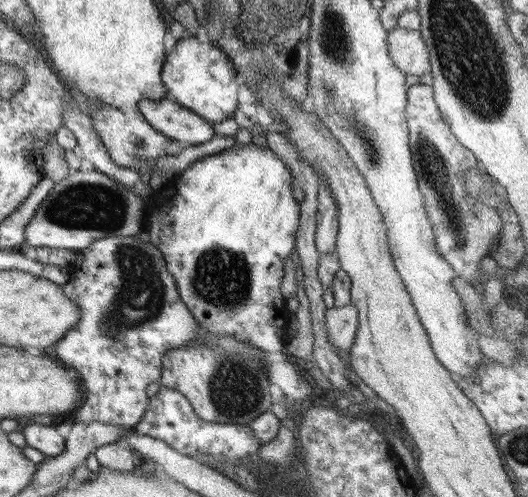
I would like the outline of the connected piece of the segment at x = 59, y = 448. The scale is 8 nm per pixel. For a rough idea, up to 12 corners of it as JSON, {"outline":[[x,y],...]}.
{"outline":[[28,424],[21,429],[27,445],[57,457],[65,437],[55,426]]}

